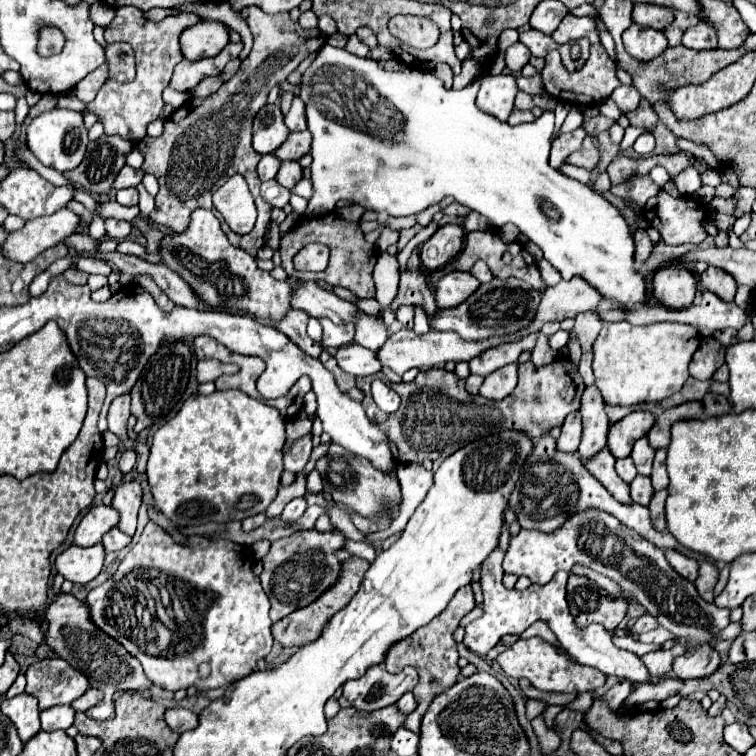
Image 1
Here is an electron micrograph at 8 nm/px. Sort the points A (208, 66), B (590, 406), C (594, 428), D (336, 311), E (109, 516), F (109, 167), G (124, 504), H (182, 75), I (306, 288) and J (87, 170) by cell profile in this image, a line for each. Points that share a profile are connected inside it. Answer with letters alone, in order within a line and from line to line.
A H
B C
D I
E
F J
G

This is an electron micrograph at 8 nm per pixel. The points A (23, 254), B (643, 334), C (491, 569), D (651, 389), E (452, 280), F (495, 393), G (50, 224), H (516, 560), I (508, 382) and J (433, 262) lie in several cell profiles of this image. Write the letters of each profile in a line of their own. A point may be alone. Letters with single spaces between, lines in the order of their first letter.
A G
B D
C
E
F I
H
J

